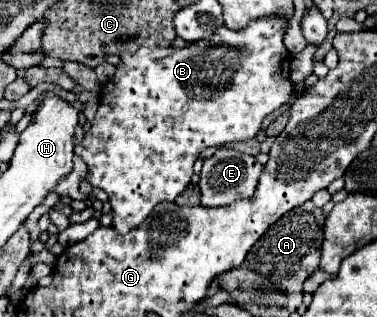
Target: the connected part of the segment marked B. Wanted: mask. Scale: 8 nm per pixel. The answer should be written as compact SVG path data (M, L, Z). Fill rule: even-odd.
M262 17L262 21L250 21L248 29L240 29L240 31L232 31L226 25L222 25L220 29L216 29L216 33L212 33L212 37L208 37L204 41L190 43L184 49L176 49L176 47L168 47L168 49L138 49L136 53L130 53L130 51L122 49L118 53L120 63L116 65L114 77L108 81L108 95L106 95L106 85L102 85L98 111L96 111L96 117L92 121L90 131L86 133L88 139L74 141L74 153L80 155L82 161L88 165L88 171L86 171L84 179L92 187L98 187L98 189L108 193L110 205L112 205L112 227L120 235L126 235L128 231L136 229L150 215L150 211L158 203L174 201L190 185L192 165L194 165L194 161L200 157L200 153L206 147L218 147L224 141L246 141L246 139L252 139L260 131L262 119L268 117L278 107L282 107L292 97L294 87L292 87L292 81L290 81L290 53L288 53L288 49L282 43L282 39L286 35L286 29L288 29L288 21L280 21L280 17L276 17L276 19L274 17Z

